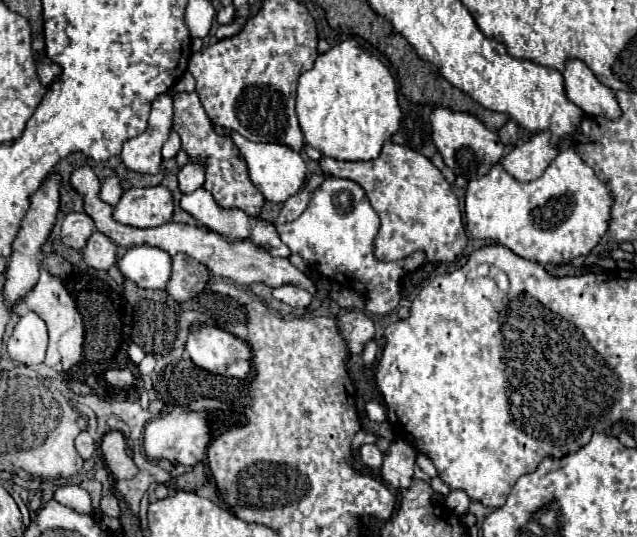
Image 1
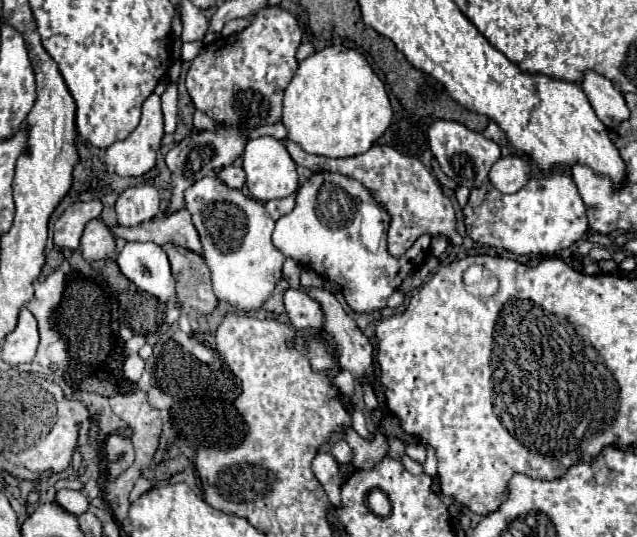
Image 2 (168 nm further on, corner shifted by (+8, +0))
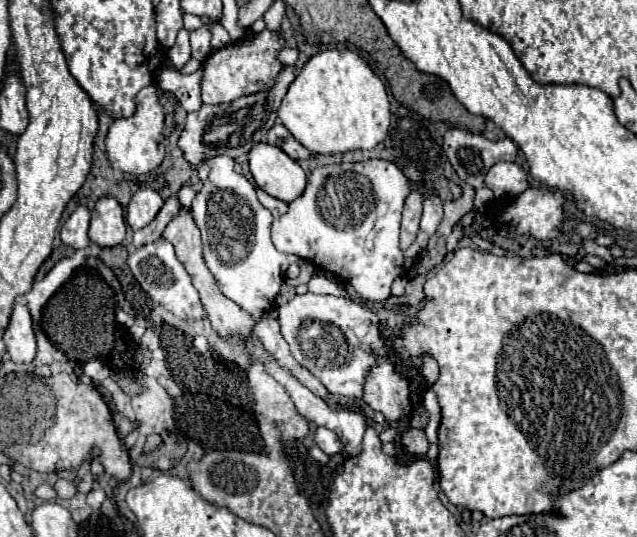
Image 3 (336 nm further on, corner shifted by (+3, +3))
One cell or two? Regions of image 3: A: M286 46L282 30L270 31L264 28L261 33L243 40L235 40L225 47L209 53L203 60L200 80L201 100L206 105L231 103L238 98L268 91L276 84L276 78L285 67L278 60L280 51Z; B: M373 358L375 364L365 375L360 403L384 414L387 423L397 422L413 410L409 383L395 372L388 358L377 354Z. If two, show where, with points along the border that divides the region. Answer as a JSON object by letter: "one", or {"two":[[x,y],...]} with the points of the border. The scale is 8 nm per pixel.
{"A":"one","B":"one"}

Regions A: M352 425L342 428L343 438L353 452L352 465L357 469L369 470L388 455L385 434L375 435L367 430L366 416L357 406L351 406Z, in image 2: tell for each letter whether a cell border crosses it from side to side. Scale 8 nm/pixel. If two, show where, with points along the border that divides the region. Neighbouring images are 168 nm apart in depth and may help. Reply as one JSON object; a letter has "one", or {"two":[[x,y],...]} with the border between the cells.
{"A":{"two":[[352,425],[361,436],[369,440],[372,440],[374,436]]}}

